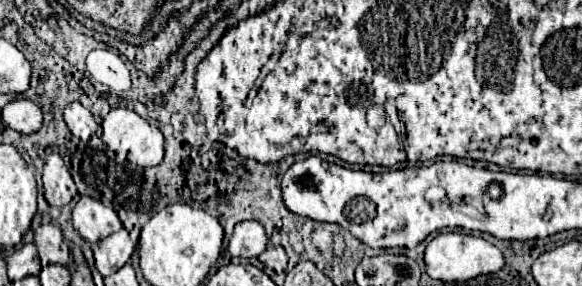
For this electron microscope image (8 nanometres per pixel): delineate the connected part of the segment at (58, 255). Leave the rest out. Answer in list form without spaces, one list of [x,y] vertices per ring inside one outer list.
[[[54,224],[40,226],[34,232],[34,244],[38,248],[42,266],[48,266],[48,264],[66,266],[68,264],[70,250],[68,250],[68,246],[64,242],[64,236],[62,236],[62,230],[58,226],[54,226]]]

